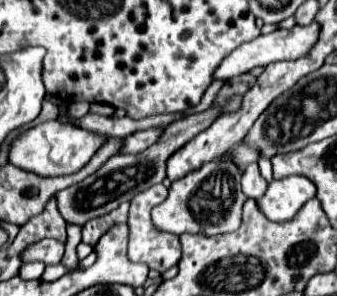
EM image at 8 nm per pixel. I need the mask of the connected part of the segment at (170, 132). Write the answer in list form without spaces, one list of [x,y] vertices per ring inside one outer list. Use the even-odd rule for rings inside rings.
[[[200,112],[194,116],[188,116],[186,120],[178,120],[174,124],[170,124],[170,128],[166,128],[162,132],[162,136],[158,138],[158,142],[150,148],[146,148],[140,154],[116,154],[112,158],[108,158],[94,174],[90,174],[88,178],[84,178],[82,182],[62,190],[56,194],[58,198],[58,210],[62,214],[62,218],[66,222],[78,224],[82,226],[86,220],[92,220],[94,216],[104,216],[106,212],[118,208],[122,202],[132,200],[138,192],[148,190],[154,184],[160,184],[166,178],[166,160],[178,150],[182,148],[188,140],[192,140],[198,132],[202,132],[204,128],[208,128],[216,118],[210,116],[210,112]]]

